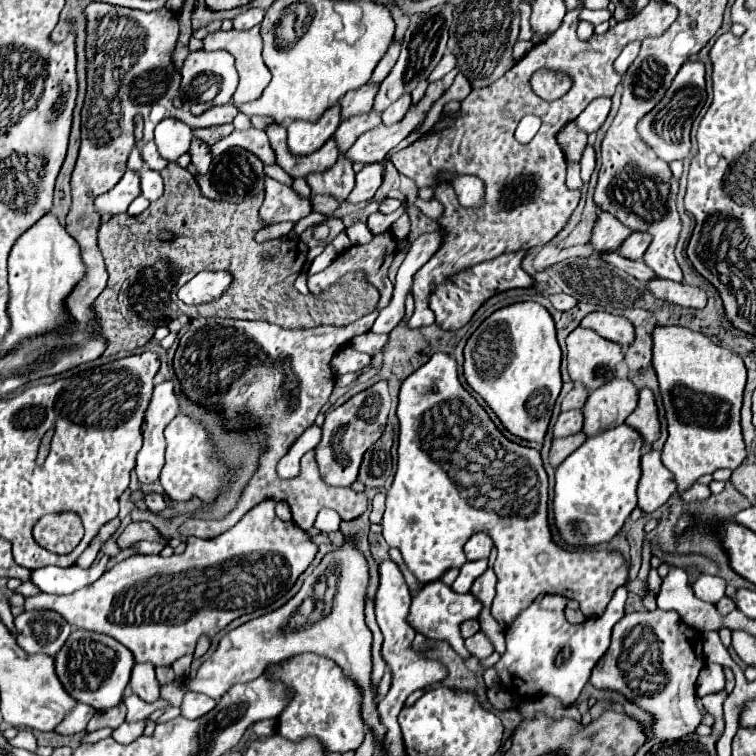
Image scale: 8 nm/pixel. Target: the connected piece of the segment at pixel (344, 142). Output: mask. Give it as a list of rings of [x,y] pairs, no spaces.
[[[368,112],[368,114],[360,114],[360,116],[354,116],[350,120],[344,120],[340,122],[334,138],[336,138],[336,146],[340,152],[346,152],[356,140],[360,134],[376,128],[380,124],[380,116],[376,112]]]

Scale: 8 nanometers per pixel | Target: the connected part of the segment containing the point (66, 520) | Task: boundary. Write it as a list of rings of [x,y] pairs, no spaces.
[[[72,512],[46,514],[40,522],[36,522],[34,538],[50,552],[66,554],[82,539],[81,519]]]

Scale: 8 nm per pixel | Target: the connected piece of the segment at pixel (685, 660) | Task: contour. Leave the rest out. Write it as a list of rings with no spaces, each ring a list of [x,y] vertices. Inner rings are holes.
[[[656,608],[652,612],[626,614],[622,620],[616,622],[616,626],[612,630],[612,644],[610,644],[608,652],[600,658],[600,662],[594,666],[590,682],[594,688],[620,692],[624,698],[628,698],[638,708],[648,712],[652,716],[650,730],[652,730],[654,738],[676,740],[676,738],[682,738],[682,736],[694,732],[694,728],[700,724],[700,712],[696,708],[696,680],[698,680],[698,674],[702,668],[704,668],[702,634],[696,632],[696,628],[682,622],[682,618],[676,616],[674,612]],[[648,648],[650,648],[650,654],[654,654],[654,674],[646,672],[646,676],[630,676],[630,672],[634,672],[634,668],[638,666],[638,660],[642,656],[646,656]]]

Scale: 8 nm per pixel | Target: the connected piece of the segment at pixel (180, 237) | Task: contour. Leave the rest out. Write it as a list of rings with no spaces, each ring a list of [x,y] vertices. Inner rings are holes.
[[[170,162],[160,176],[164,180],[164,194],[142,214],[112,216],[98,230],[100,250],[110,278],[90,308],[90,326],[108,342],[102,356],[142,348],[152,340],[158,326],[178,316],[188,316],[190,320],[242,318],[264,320],[282,328],[312,328],[320,324],[346,326],[376,308],[378,292],[362,274],[348,274],[336,288],[318,296],[304,296],[292,286],[298,270],[304,266],[308,246],[302,242],[300,248],[298,240],[254,242],[256,230],[262,228],[258,208],[264,191],[240,204],[212,202],[206,200],[194,176],[186,168],[180,168],[178,162]],[[162,230],[170,230],[174,238],[170,242],[162,240]],[[266,254],[270,254],[270,258],[266,258]],[[202,270],[228,270],[234,276],[234,284],[212,304],[188,306],[178,300],[176,292]]]

